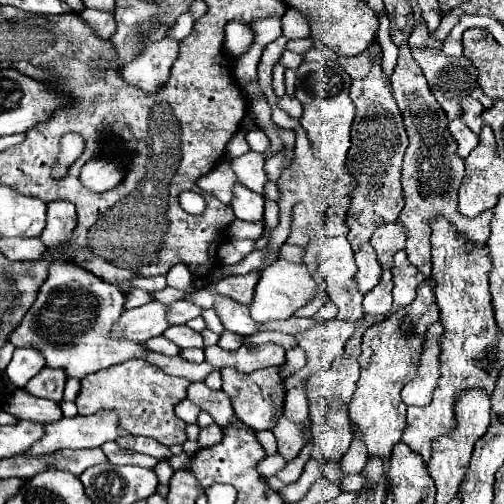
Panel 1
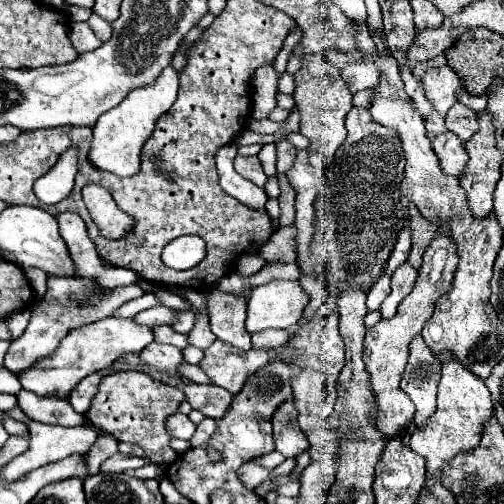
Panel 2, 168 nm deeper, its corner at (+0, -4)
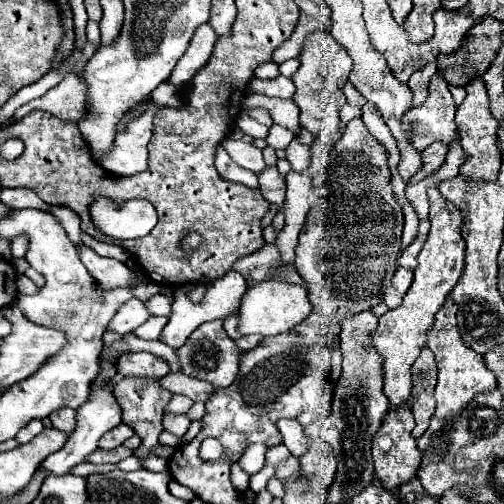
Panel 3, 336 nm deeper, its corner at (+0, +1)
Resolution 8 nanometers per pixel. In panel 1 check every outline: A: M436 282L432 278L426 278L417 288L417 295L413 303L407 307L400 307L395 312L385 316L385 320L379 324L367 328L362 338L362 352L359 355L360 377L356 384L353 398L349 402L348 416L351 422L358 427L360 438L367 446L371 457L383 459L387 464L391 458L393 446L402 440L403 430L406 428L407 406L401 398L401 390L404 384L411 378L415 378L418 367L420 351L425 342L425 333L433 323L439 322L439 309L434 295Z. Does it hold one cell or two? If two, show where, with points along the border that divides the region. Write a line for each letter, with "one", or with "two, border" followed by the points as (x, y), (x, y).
A: one

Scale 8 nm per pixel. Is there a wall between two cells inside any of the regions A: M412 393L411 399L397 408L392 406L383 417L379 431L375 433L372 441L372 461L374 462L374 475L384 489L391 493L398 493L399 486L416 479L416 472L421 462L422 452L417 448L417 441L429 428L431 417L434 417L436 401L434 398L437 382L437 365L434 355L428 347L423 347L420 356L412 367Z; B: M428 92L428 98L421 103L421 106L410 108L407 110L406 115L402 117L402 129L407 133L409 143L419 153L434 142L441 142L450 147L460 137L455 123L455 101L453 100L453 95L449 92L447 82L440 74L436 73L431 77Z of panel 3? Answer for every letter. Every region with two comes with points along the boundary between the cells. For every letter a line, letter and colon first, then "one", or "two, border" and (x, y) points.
A: two, border (409, 402), (410, 412), (415, 423), (410, 434), (415, 439)
B: one

